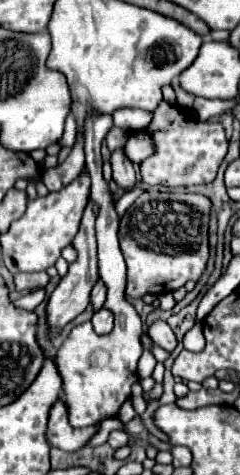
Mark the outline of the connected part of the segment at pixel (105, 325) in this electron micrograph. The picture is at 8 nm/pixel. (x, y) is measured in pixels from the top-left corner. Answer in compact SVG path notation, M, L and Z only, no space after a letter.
M101 308L101 310L97 310L93 314L91 324L93 324L93 328L95 328L97 334L109 334L113 330L113 314L109 310Z

